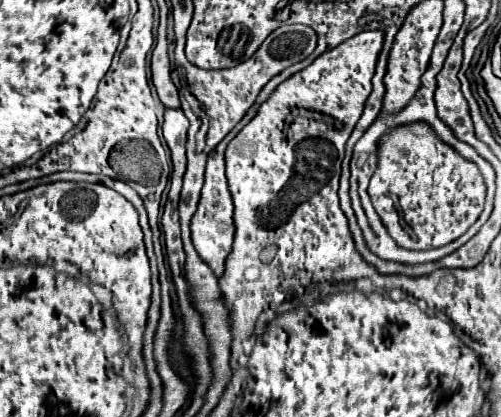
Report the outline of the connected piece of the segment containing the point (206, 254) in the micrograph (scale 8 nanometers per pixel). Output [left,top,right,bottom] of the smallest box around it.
[191,143,233,277]

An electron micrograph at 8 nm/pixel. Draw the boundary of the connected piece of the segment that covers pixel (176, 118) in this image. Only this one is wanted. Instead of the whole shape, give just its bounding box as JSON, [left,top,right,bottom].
[163,109,189,163]

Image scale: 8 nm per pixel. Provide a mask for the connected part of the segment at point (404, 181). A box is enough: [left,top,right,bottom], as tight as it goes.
[371,121,485,249]

